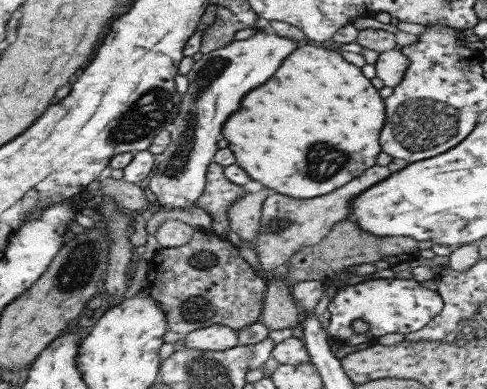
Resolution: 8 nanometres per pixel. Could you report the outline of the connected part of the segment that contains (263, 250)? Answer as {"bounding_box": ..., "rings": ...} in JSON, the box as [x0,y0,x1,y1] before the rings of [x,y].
{"bounding_box":[248,164,390,274],"rings":[[[374,164],[370,169],[362,171],[358,177],[354,177],[350,183],[316,199],[296,199],[280,193],[267,195],[262,202],[261,225],[258,225],[256,239],[248,243],[254,250],[262,270],[266,272],[272,270],[276,274],[286,265],[294,252],[306,246],[316,245],[334,224],[350,217],[350,203],[358,193],[386,179],[390,173],[386,166]]]}

